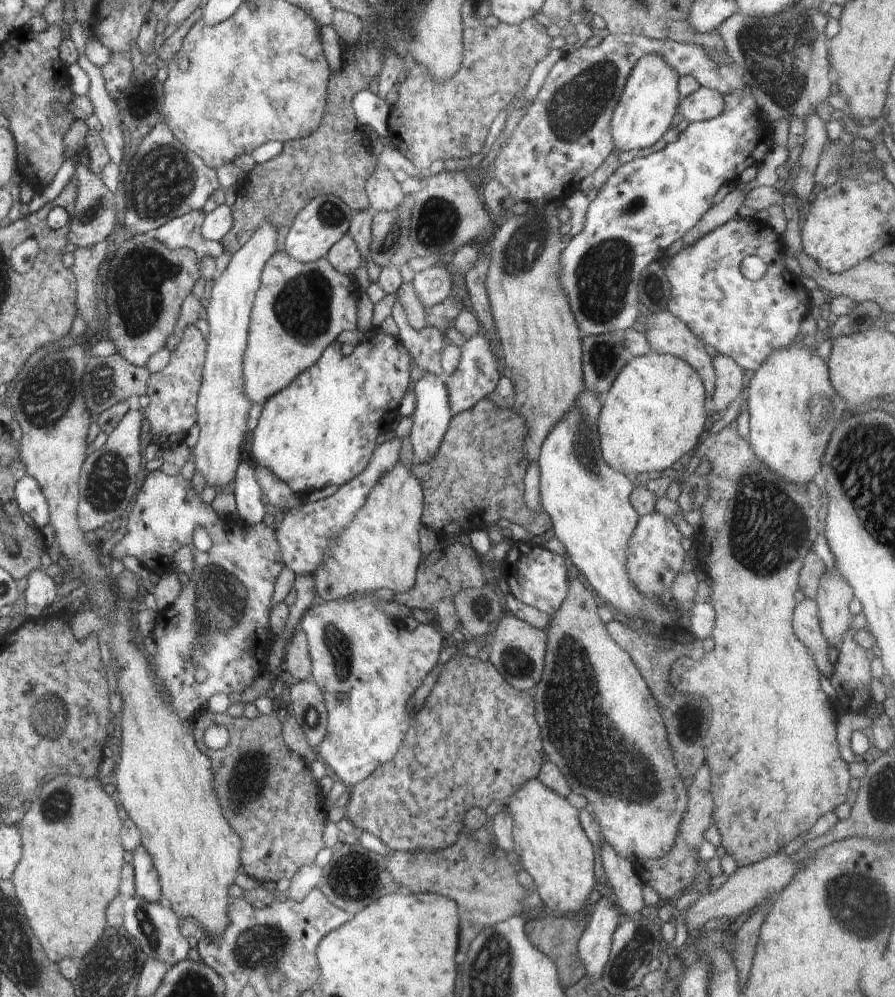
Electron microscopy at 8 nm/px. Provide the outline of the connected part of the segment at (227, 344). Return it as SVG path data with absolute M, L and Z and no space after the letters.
M262 222L248 239L248 242L245 242L244 246L241 246L233 254L226 269L214 278L214 286L210 290L211 296L207 307L207 349L196 405L200 438L190 453L192 454L191 459L195 462L195 468L200 470L206 479L206 485L224 487L230 484L234 480L235 472L242 460L241 447L248 430L248 412L253 406L250 398L246 396L246 390L244 390L243 360L248 344L248 331L254 298L256 298L256 292L260 288L262 270L264 270L266 262L276 254L278 230L270 222Z

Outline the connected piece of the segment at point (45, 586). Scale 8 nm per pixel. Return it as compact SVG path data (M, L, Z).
M42 570L29 574L27 579L26 584L28 585L23 591L26 609L23 612L26 612L30 619L35 619L56 600L56 584Z

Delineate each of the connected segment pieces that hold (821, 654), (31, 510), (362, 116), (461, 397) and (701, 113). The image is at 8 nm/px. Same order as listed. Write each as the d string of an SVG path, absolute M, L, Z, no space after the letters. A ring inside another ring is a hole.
M804 599L797 603L793 612L794 634L804 642L804 646L814 654L818 670L827 679L832 679L834 666L828 661L828 642L820 630L820 619L817 602Z
M24 475L24 478L20 478L15 486L15 493L20 510L24 510L24 514L28 514L36 522L36 526L46 526L48 524L49 508L36 480L31 476Z
M360 90L351 98L352 110L362 126L374 129L379 138L386 137L388 132L389 106L377 94L370 90Z
M484 332L472 336L461 347L460 364L452 376L445 378L451 414L455 415L472 408L479 400L490 397L502 376L499 356L492 354L490 342Z
M700 86L692 94L679 100L678 106L678 112L690 123L716 118L723 110L724 95Z

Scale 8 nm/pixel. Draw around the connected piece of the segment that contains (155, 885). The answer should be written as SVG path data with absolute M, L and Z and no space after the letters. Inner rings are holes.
M140 845L134 850L133 856L131 865L135 876L135 895L138 898L148 900L148 902L164 901L158 873L152 864L151 854L148 854L148 851Z

